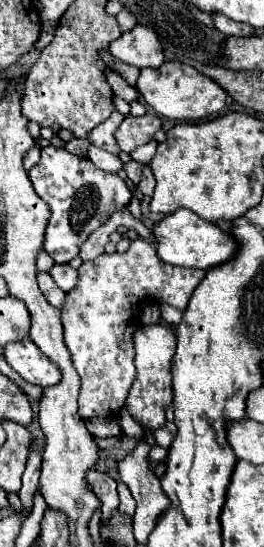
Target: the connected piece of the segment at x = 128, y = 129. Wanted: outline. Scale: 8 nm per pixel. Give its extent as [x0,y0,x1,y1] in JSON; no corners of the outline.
[116,114,162,154]

